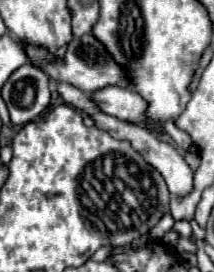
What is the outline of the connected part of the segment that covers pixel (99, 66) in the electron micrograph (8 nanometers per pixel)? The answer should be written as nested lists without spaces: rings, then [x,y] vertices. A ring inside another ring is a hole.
[[[87,33],[83,35],[81,39],[73,39],[69,43],[69,49],[65,53],[65,57],[59,61],[59,63],[51,63],[51,59],[45,55],[43,49],[37,49],[37,47],[31,47],[31,45],[25,45],[25,51],[27,55],[31,57],[31,63],[41,67],[51,81],[65,81],[77,89],[83,89],[87,93],[93,93],[93,91],[99,91],[99,89],[105,89],[109,85],[123,85],[123,87],[129,87],[131,83],[127,81],[127,69],[123,65],[119,65],[111,53],[105,49],[105,45],[93,35],[93,33]]]

